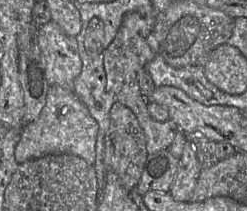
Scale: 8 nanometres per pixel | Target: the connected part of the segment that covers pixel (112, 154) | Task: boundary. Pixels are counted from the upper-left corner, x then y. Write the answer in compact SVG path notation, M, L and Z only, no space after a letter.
M120 102L110 109L110 125L104 137L104 165L107 171L118 175L123 187L130 193L141 177L148 153L143 130L132 111Z

